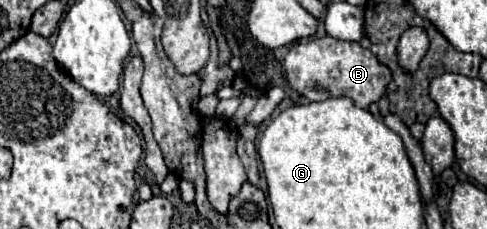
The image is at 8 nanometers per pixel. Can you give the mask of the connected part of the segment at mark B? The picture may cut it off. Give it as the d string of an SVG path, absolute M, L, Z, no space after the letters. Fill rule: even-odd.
M310 37L296 41L284 57L284 69L290 87L308 101L348 97L362 109L368 109L370 103L376 103L382 95L386 95L386 87L392 79L390 69L380 63L370 49L360 47L356 41L340 41L334 37ZM334 69L338 71L338 77L332 77Z

